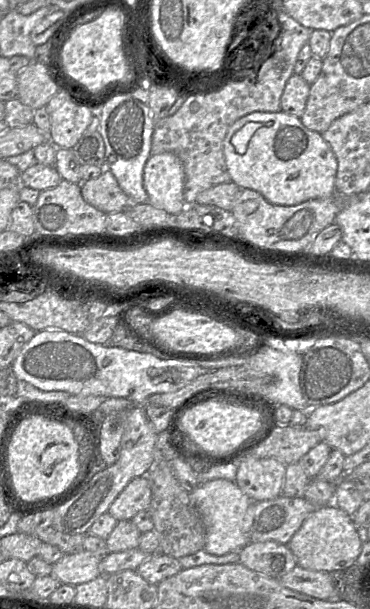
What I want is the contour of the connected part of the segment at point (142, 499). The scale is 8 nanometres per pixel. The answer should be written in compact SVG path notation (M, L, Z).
M148 476L135 477L112 502L108 512L117 520L131 520L139 511L149 509L151 499Z

